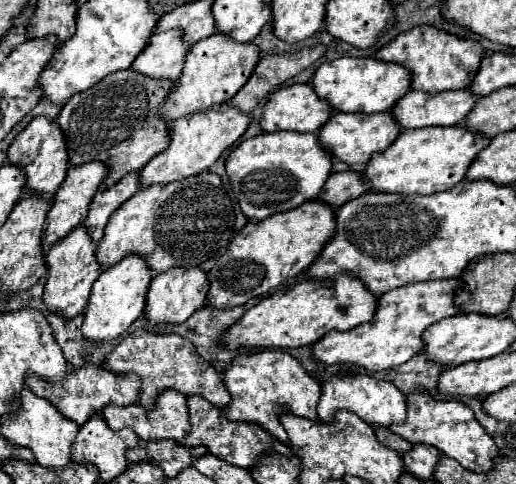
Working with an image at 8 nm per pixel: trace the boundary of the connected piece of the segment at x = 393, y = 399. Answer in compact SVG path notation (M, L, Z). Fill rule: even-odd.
M338 373L328 381L322 381L322 395L316 411L320 421L330 421L334 411L338 409L352 411L370 425L388 427L392 423L402 423L406 419L406 397L390 381L378 381L362 373Z

